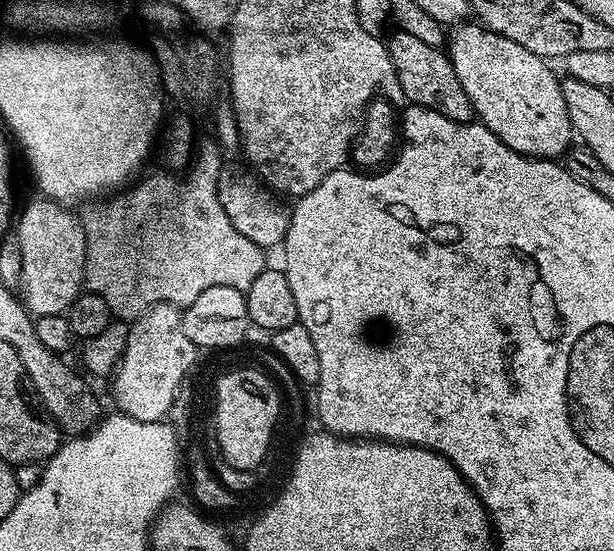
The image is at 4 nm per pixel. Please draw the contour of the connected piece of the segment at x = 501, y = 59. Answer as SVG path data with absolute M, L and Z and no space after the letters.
M463 22L451 32L454 33L450 36L448 55L456 70L456 78L460 78L460 86L464 86L464 94L468 94L474 115L481 124L492 130L504 146L522 156L533 156L535 160L565 157L572 144L570 115L564 102L562 80L546 65L549 63L543 57L532 54L532 50L524 50L524 46L512 42L512 38L504 38L504 34L496 34L478 22Z

